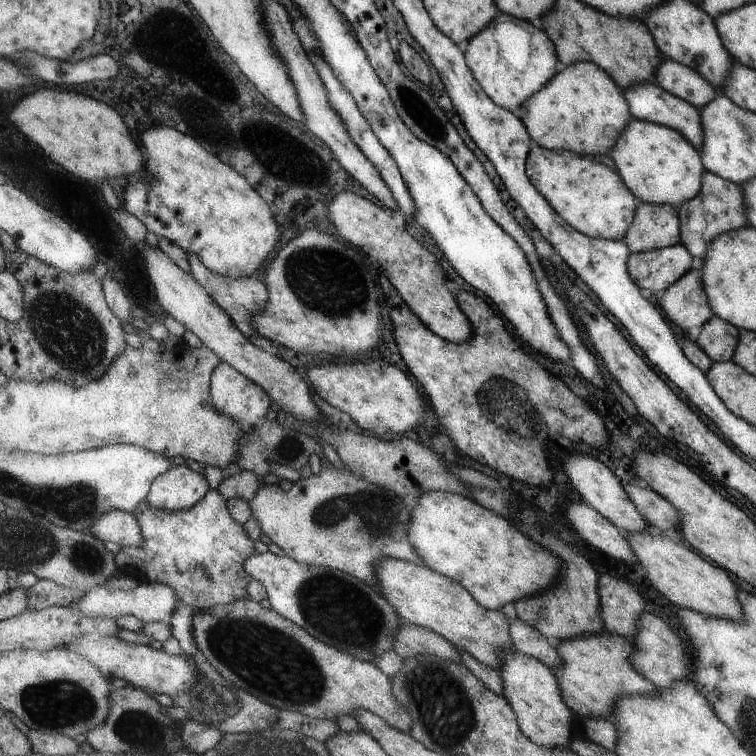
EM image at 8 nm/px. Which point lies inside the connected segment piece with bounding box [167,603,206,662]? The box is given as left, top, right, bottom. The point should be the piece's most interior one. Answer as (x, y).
(181, 622)

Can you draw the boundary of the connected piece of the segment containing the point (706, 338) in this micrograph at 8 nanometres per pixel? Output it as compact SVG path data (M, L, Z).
M714 315L701 328L696 344L716 362L732 360L736 354L741 334L746 331Z

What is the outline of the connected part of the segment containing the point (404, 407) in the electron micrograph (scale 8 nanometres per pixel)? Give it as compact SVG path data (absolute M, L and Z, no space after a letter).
M338 360L334 364L310 366L306 370L306 378L322 400L341 412L348 412L362 430L370 430L376 437L402 434L413 429L422 420L424 404L418 388L406 378L402 370L396 370L394 366L380 366L374 364L374 360L370 364L358 364L356 360Z

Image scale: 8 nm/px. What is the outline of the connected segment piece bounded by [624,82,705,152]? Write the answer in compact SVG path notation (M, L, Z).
M656 82L636 83L633 87L625 89L624 94L626 94L632 118L676 129L701 152L705 143L704 123L701 120L701 111L693 104L666 92L666 89L663 89Z

